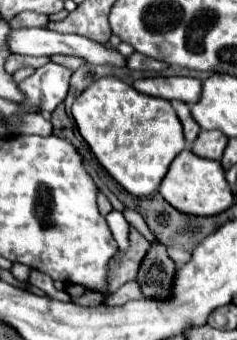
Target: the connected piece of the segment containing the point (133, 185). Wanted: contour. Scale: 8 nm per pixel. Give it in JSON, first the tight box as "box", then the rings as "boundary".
{"box":[73,77,185,197],"boundary":[[[101,77],[73,103],[79,133],[109,175],[135,197],[157,193],[171,161],[185,149],[183,127],[169,101],[149,97],[117,77]]]}

